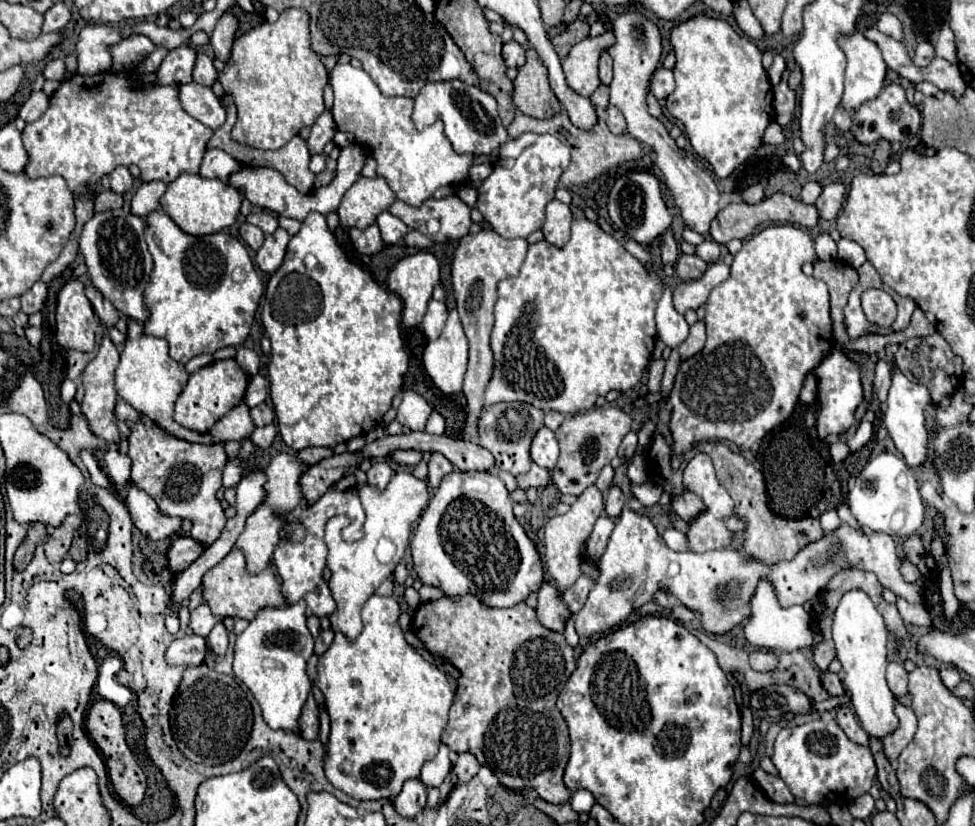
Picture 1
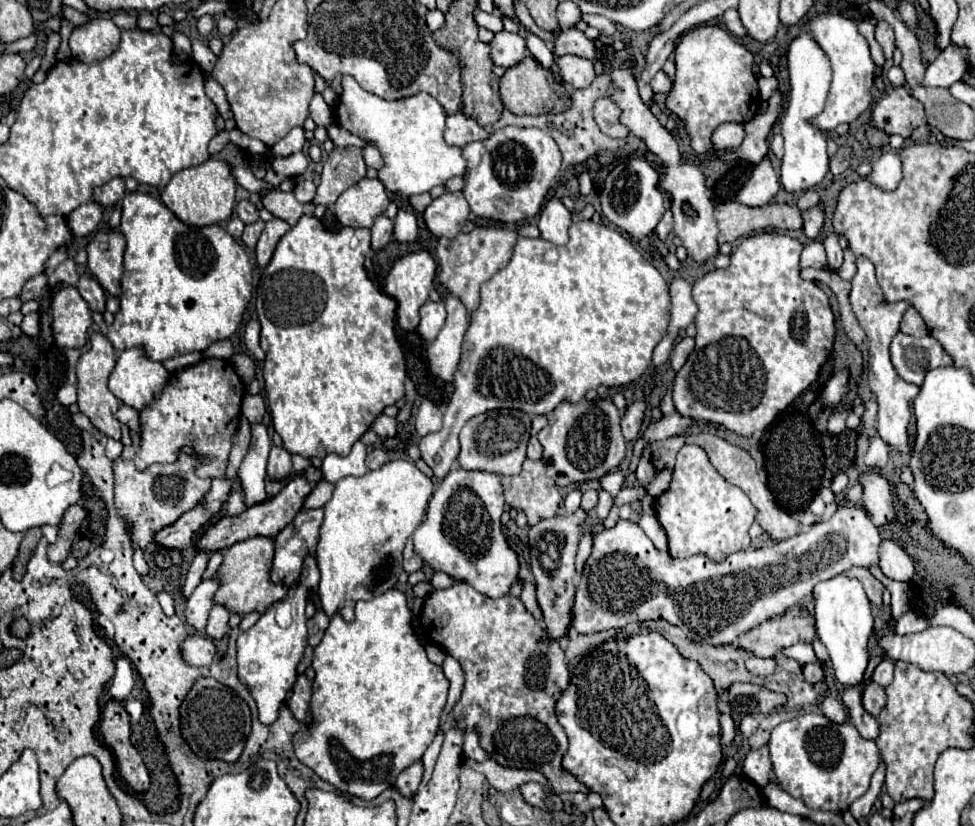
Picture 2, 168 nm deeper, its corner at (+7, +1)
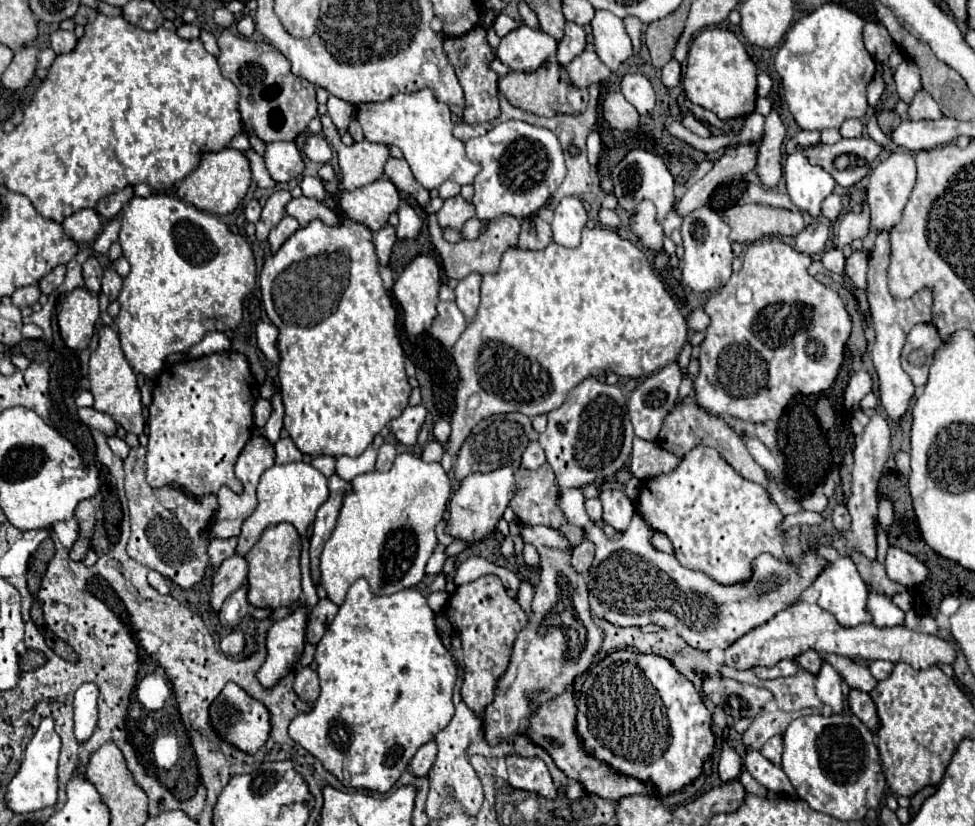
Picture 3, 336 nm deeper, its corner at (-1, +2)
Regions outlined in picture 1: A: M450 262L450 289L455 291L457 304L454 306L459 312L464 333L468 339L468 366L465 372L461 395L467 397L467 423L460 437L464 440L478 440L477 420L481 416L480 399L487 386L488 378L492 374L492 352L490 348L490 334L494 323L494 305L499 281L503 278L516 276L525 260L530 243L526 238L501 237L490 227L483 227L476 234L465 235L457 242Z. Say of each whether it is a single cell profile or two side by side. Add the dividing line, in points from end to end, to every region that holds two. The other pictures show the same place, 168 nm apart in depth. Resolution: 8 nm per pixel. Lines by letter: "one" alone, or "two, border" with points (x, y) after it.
A: one

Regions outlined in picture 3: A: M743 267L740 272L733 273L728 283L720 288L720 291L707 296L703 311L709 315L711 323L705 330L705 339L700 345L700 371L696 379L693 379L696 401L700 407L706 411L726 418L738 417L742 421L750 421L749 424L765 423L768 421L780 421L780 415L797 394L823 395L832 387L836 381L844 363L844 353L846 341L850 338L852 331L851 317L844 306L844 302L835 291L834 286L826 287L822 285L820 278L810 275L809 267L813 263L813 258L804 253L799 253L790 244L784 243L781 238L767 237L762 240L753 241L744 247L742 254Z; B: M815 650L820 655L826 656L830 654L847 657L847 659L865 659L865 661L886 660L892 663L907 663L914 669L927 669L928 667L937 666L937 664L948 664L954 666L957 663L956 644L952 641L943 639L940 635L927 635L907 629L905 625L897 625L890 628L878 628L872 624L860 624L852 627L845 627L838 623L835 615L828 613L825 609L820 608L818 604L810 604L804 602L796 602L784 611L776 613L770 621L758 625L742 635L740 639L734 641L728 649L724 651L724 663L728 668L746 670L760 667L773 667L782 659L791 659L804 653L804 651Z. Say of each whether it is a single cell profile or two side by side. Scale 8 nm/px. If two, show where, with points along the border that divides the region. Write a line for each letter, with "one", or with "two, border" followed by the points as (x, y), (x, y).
A: one
B: one

